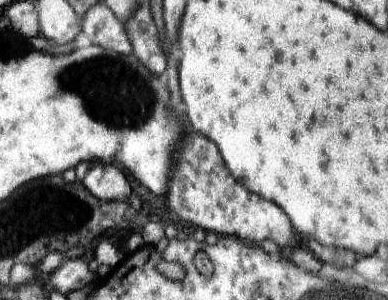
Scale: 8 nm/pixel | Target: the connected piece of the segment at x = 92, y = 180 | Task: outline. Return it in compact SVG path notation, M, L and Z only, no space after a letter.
M96 163L89 168L82 182L95 198L101 200L127 200L133 192L123 171L111 164Z

